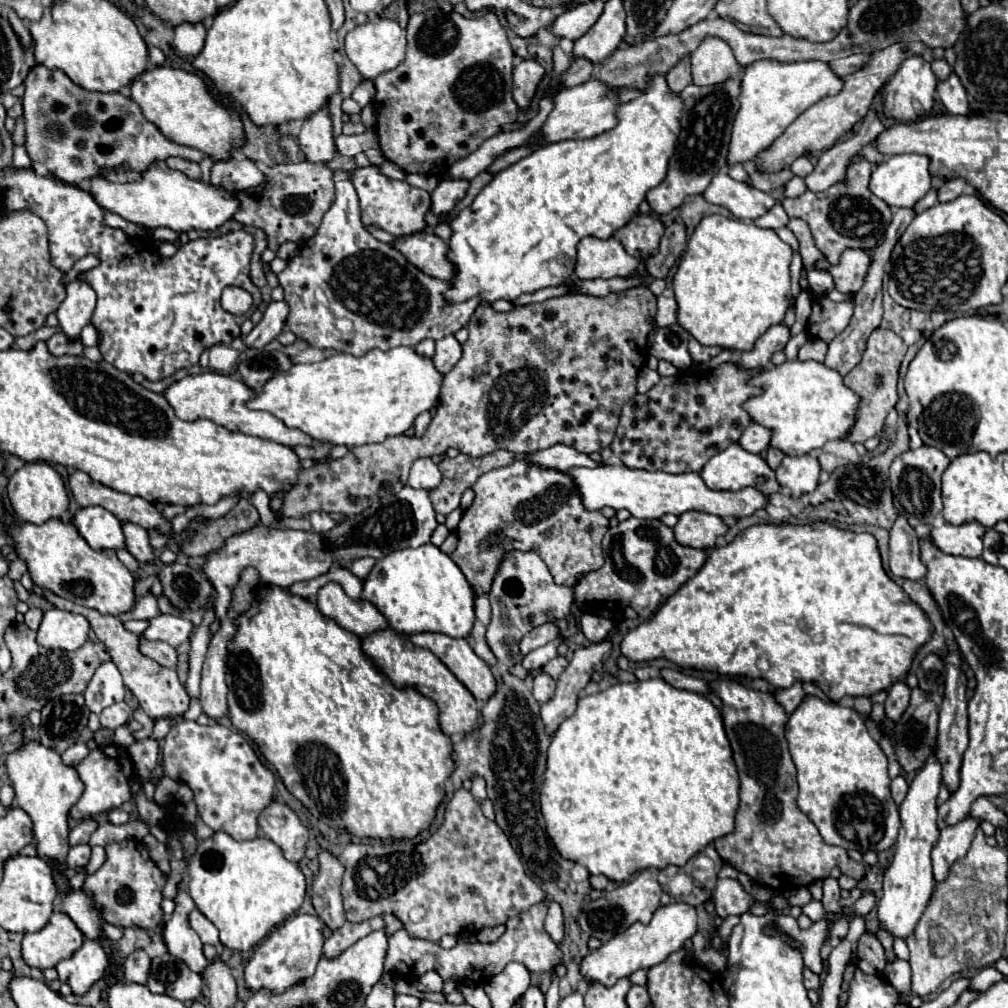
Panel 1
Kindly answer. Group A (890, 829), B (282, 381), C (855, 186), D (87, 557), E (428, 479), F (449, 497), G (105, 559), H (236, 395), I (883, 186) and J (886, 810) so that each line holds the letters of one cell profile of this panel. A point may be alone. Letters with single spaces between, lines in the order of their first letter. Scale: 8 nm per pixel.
A J
B
C
D G
E
F
H
I

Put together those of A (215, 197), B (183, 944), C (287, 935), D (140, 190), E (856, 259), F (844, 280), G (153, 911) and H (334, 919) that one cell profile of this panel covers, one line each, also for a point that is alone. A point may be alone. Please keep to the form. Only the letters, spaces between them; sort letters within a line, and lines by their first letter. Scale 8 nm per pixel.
A D
B
C
E F
G
H

